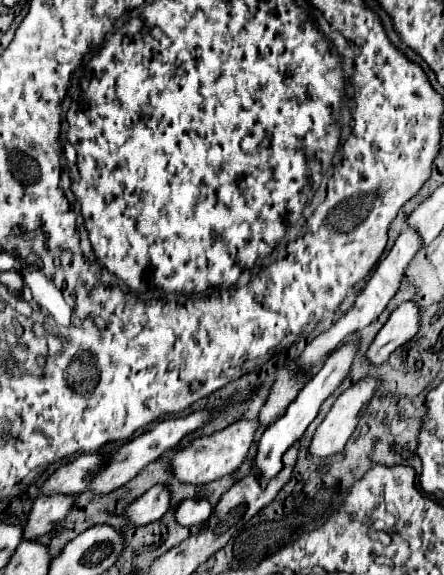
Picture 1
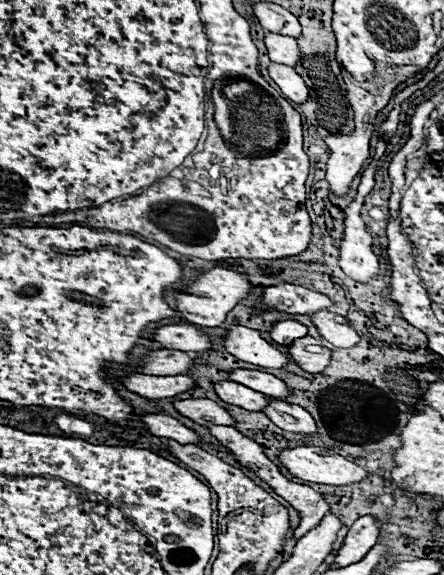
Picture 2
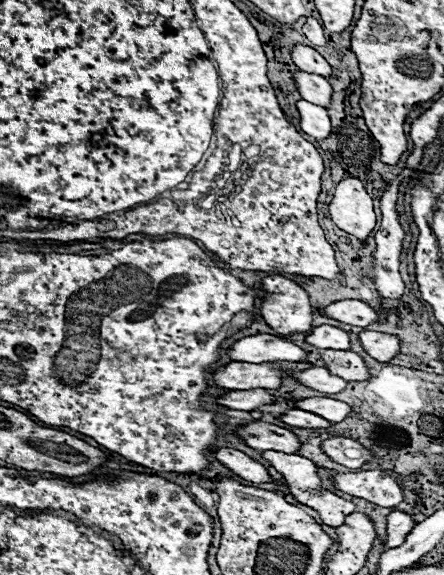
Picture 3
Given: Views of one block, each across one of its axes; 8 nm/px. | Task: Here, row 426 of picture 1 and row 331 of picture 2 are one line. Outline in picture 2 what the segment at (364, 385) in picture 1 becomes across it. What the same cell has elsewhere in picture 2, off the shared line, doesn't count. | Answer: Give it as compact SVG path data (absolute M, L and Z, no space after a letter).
M328 310L324 312L314 312L312 316L314 326L318 328L318 332L336 348L352 348L358 344L360 336L356 334L356 330L348 324L346 318L332 314Z

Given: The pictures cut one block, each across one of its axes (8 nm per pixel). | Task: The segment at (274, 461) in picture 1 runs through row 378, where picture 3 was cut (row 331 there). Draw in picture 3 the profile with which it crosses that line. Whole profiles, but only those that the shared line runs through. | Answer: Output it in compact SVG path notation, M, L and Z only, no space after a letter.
M316 326L306 334L306 342L312 344L314 348L332 348L332 350L348 350L350 348L350 338L344 330L334 328L334 326Z

